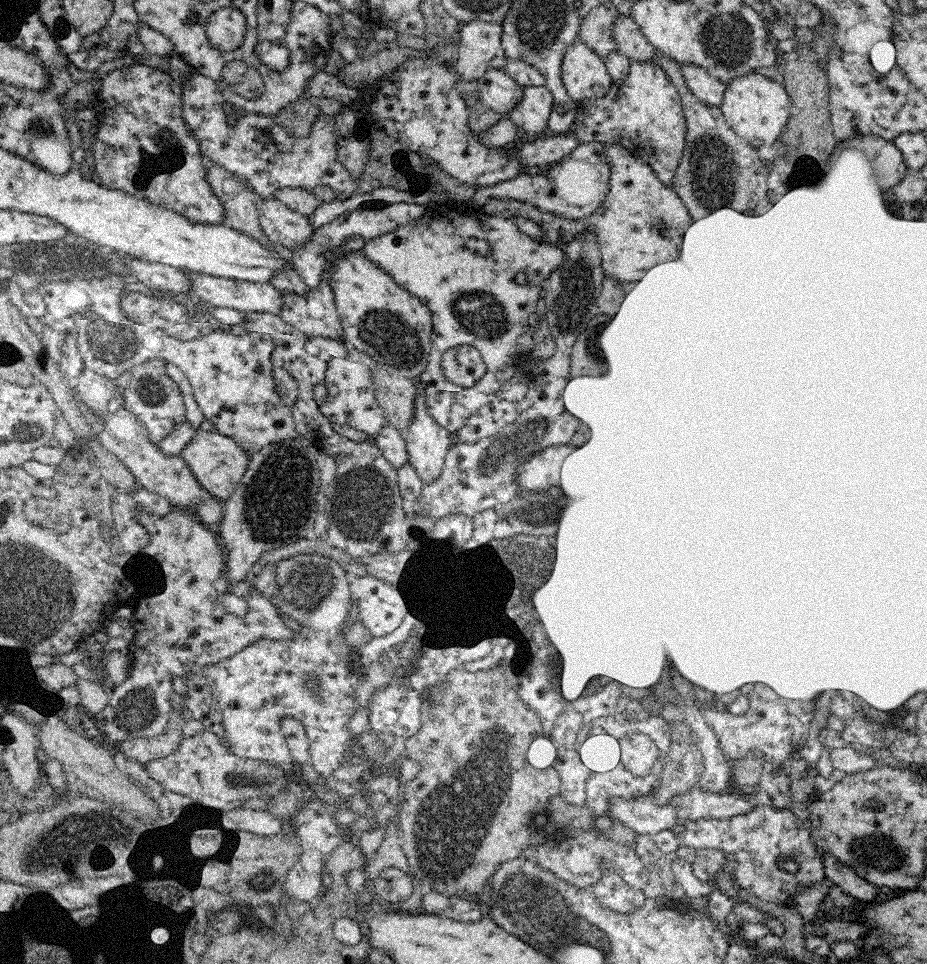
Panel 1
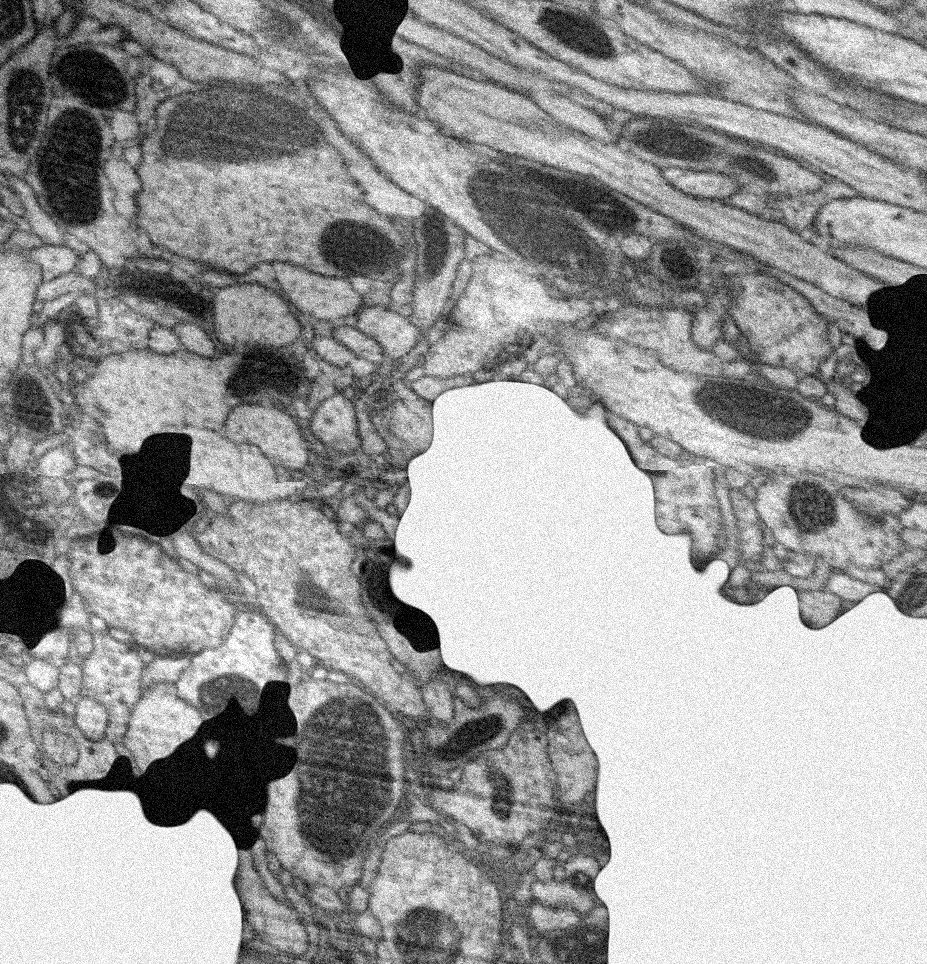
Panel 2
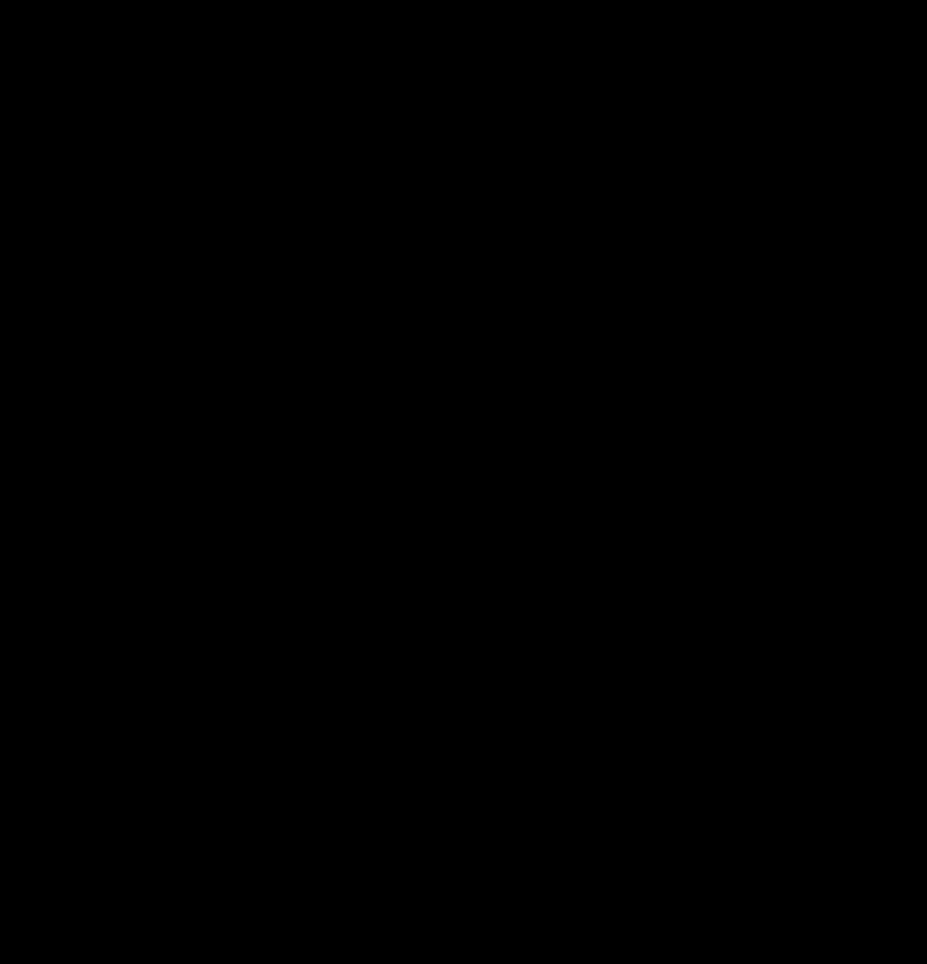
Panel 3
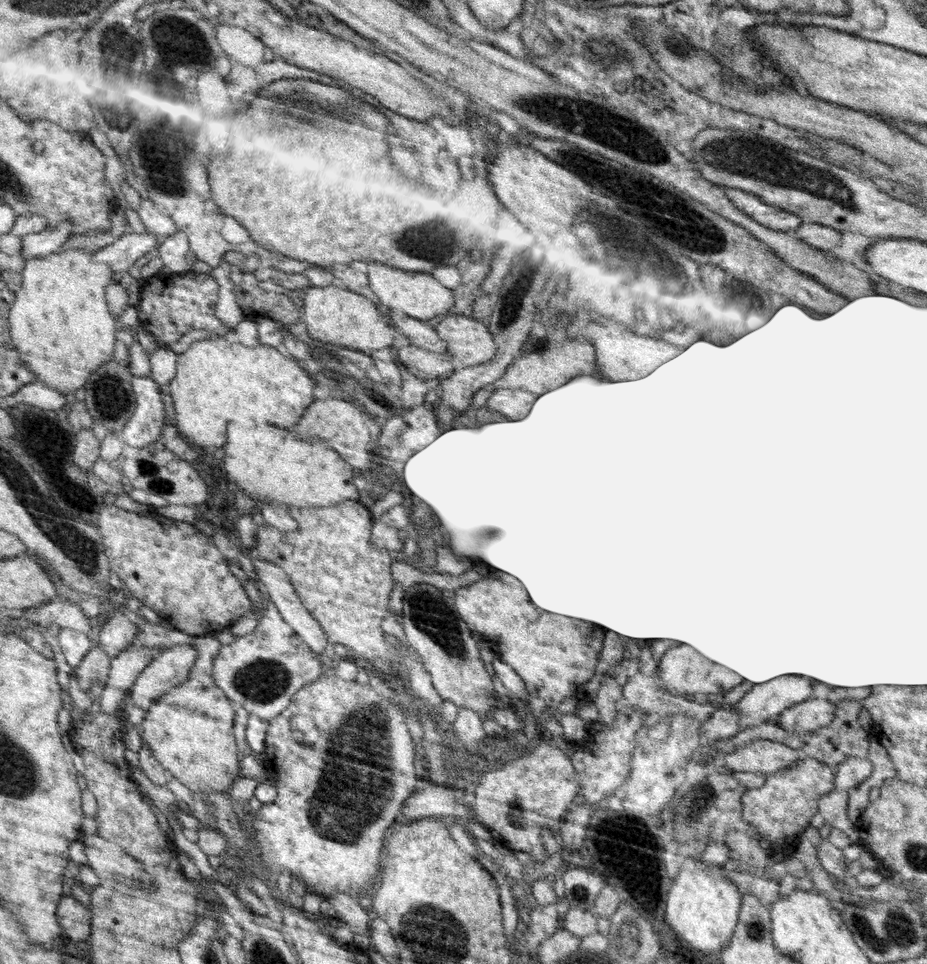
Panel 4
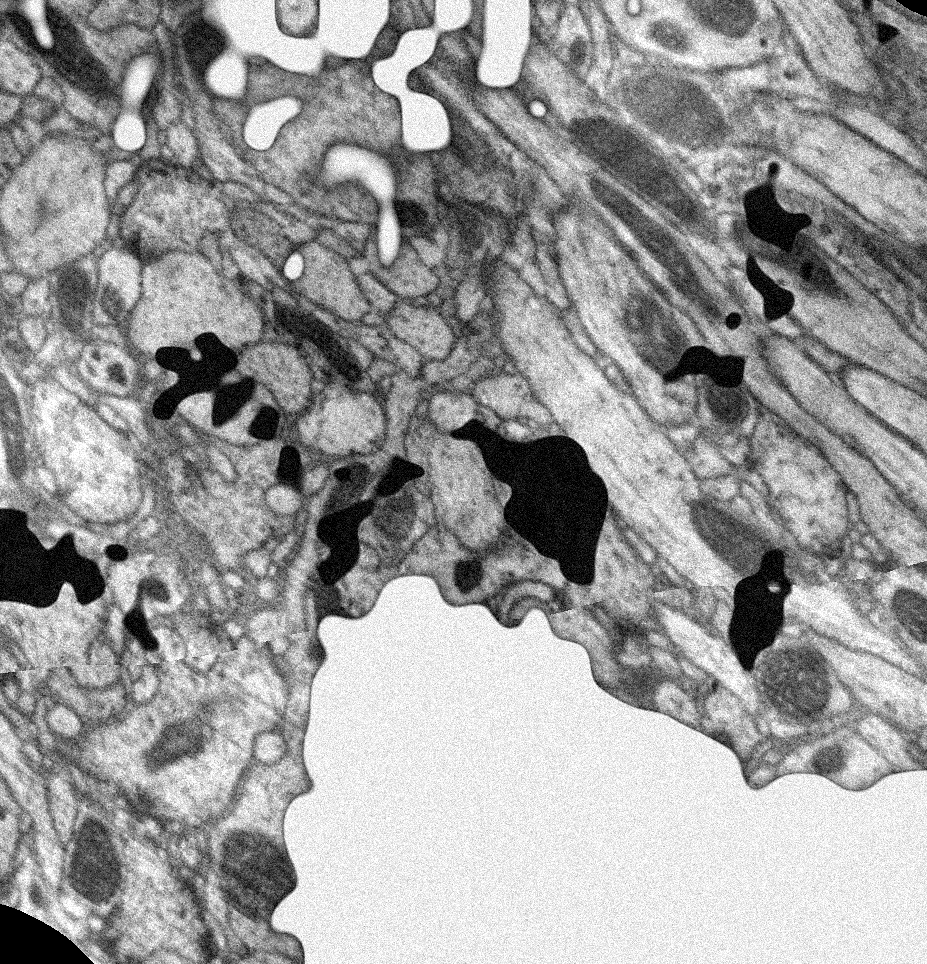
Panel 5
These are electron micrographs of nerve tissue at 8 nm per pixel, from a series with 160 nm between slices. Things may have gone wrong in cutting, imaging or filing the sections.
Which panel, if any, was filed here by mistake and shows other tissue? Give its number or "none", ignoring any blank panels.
1

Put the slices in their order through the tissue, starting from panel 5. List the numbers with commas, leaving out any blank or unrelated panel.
5, 4, 2

